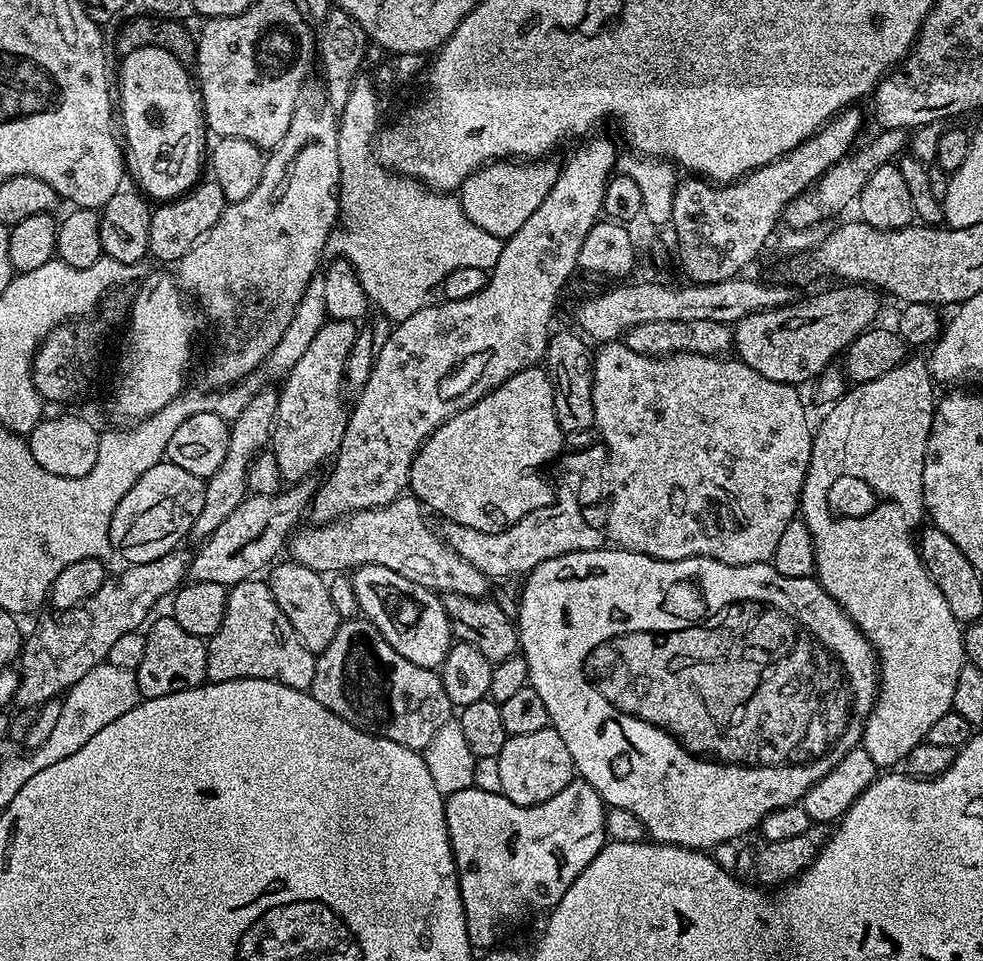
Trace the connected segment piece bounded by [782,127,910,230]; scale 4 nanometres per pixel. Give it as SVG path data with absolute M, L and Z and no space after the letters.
M905 127L881 129L878 134L872 142L837 162L822 179L809 188L807 193L798 196L787 205L782 218L789 229L813 229L824 218L842 211L851 201L853 203L859 197L862 186L866 184L870 174L899 157L905 151L910 138Z

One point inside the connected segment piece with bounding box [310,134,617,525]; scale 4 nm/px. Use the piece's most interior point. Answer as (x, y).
(444, 356)

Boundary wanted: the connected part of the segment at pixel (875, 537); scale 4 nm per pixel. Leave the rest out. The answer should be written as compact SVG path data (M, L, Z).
M905 358L894 370L882 374L882 378L874 378L865 384L856 384L849 387L841 400L827 409L828 412L821 422L820 428L815 429L812 437L812 453L810 454L810 466L802 486L800 495L799 515L804 525L812 535L814 546L814 558L816 559L815 579L820 581L826 594L838 602L838 606L849 618L856 623L856 628L872 645L878 661L878 695L871 708L868 709L868 716L865 718L862 731L864 740L862 747L870 758L874 758L877 769L892 770L897 767L914 750L914 746L925 743L928 738L930 726L942 718L942 714L952 711L954 702L954 686L958 686L958 674L966 662L964 654L964 628L960 621L954 618L946 598L942 598L942 590L936 584L936 579L928 573L924 560L920 556L918 547L918 529L921 527L920 519L925 519L926 509L924 507L924 455L928 453L928 435L932 429L932 413L936 410L936 400L932 396L934 381L930 371L930 364L927 359L912 360Z

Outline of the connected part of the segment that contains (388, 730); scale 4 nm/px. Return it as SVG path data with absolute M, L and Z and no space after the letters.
M348 618L341 622L338 634L334 634L330 646L318 653L310 695L322 702L326 710L338 714L338 718L350 722L350 726L358 731L369 732L372 736L398 742L398 746L417 750L430 746L430 738L434 738L434 734L438 734L438 730L454 716L454 706L446 698L446 690L442 690L439 671L416 666L402 658L383 640L380 631L363 618Z

